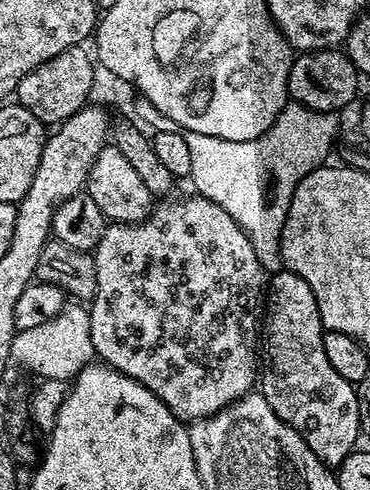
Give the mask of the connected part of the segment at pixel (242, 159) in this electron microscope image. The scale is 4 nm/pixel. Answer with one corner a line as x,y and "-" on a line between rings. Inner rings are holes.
288,101
283,107
282,114
277,116
277,120
268,128
261,136
257,136
257,140
245,140
238,142
237,140
221,140
217,136
201,136
201,132
186,132
185,145
189,148
189,153
192,158
193,168
189,175
189,182
195,185
194,193
200,198
208,198
213,200
213,204
221,204
221,208
225,208
225,212
229,212
229,216
233,216
233,220
237,220
237,224
249,236
249,240
253,244
253,252
257,254
257,260
263,265
264,271
278,272
284,269
283,257
279,251
279,241
281,240
281,232
285,224
285,216
289,212
289,200
293,200
293,192
297,188
297,184
301,184
301,180
305,180
305,176
309,176
309,172
313,172
316,166
328,161
327,153
331,150
331,145
335,142
335,133
339,130
338,113
326,114
325,112
317,112
310,110
293,101

